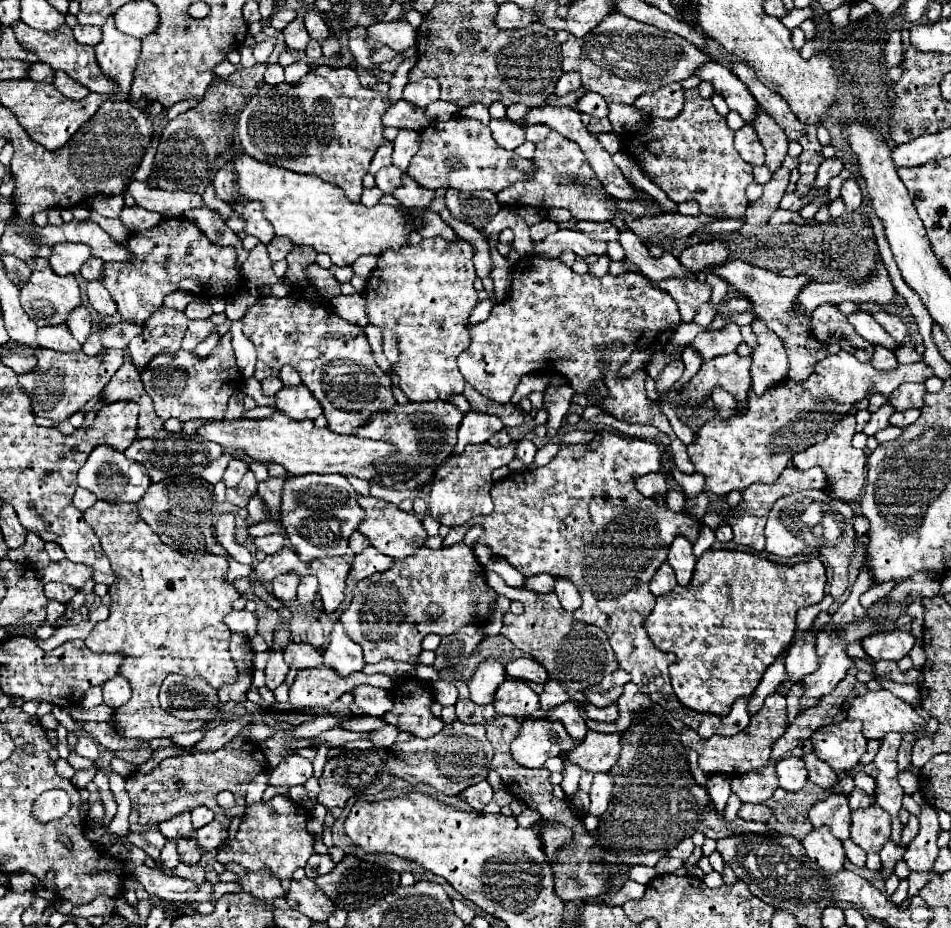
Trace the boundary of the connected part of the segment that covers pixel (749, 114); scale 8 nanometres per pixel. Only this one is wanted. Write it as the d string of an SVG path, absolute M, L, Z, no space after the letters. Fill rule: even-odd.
M705 62L697 68L695 76L699 80L711 82L715 92L725 98L727 106L731 110L739 112L747 124L753 122L753 118L757 114L757 102L751 96L751 92L747 90L747 86L729 68L721 66L717 62Z

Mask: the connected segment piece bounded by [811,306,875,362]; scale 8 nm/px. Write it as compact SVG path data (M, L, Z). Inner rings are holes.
M819 306L813 310L811 314L811 332L813 336L823 342L823 344L839 344L841 350L847 350L851 352L859 362L871 362L873 360L873 346L869 346L869 342L865 342L865 338L861 338L853 326L847 322L847 316L841 314L837 310L837 306Z

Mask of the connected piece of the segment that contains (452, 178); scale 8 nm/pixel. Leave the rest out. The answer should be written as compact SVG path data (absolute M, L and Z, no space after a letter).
M455 116L455 118L447 120L447 122L433 122L433 124L429 124L427 128L421 130L421 146L419 146L419 152L411 160L411 164L407 168L407 174L421 188L427 188L427 190L449 188L449 186L457 188L457 190L481 190L481 188L487 188L487 190L493 190L497 194L497 192L513 186L515 182L531 180L533 170L535 170L535 166L533 166L531 160L521 158L515 152L501 148L495 142L495 138L491 136L489 126L483 126L479 120L473 120L473 118Z

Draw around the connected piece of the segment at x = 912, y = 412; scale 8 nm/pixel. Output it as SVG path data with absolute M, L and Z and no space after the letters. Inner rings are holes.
M909 408L909 410L903 410L903 412L895 412L893 416L891 416L891 424L893 426L909 426L909 424L913 424L915 420L919 418L919 410L917 408Z

